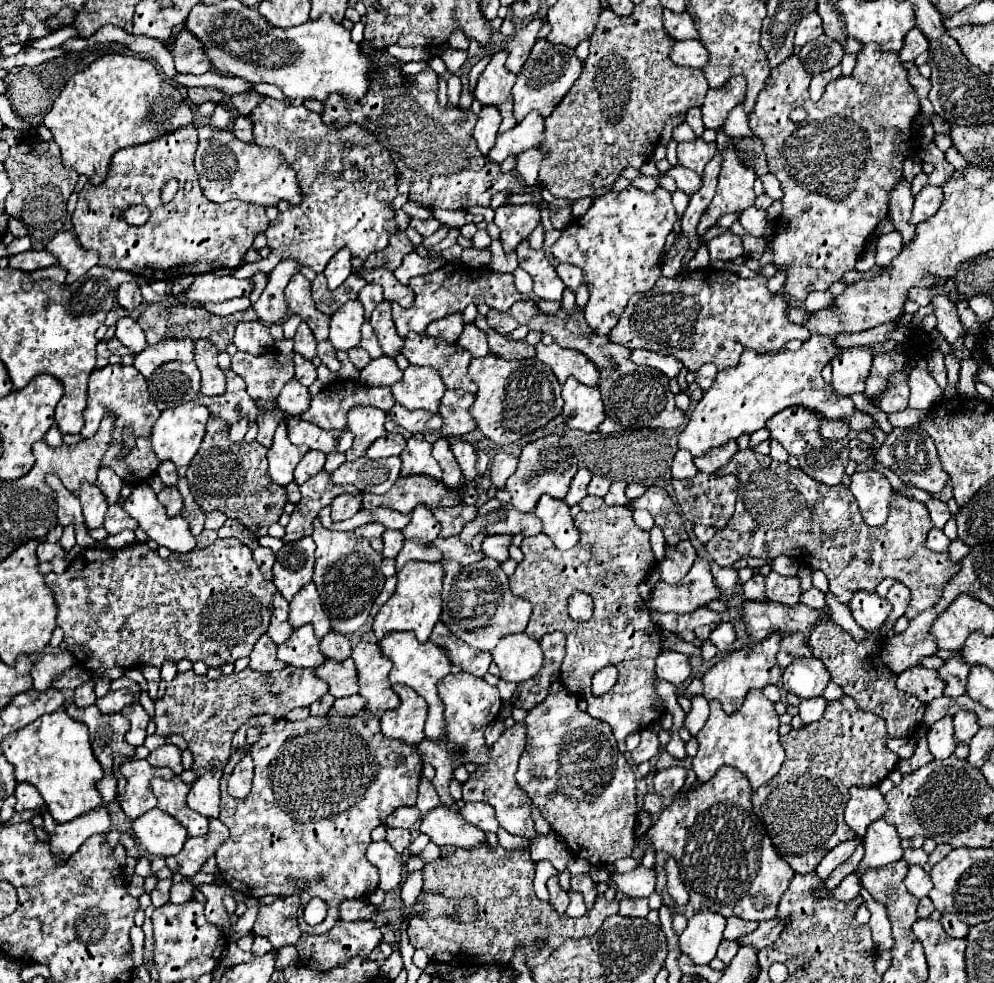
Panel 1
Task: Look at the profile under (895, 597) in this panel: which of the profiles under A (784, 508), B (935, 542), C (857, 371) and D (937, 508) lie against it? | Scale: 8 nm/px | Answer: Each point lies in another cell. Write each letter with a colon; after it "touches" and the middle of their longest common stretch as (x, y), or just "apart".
A: touches (909, 593)
B: apart
C: apart
D: apart

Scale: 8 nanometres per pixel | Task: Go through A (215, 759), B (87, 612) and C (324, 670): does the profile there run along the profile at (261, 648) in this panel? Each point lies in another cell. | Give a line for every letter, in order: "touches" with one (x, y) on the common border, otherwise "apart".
A: touches (267, 671)
B: touches (256, 642)
C: apart

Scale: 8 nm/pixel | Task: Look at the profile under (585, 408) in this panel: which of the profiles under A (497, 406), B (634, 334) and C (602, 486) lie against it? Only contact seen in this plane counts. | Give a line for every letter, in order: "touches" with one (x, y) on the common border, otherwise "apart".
A: touches (562, 399)
B: apart
C: apart

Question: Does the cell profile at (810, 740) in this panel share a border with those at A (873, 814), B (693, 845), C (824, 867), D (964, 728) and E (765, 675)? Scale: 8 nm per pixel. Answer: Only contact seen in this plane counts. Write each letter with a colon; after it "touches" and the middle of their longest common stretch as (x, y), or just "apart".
A: touches (846, 804)
B: touches (769, 835)
C: touches (831, 849)
D: apart
E: apart

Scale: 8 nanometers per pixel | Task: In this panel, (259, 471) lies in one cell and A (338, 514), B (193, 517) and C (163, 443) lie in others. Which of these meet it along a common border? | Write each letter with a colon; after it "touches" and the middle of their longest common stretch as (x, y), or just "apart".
A: apart
B: touches (193, 495)
C: touches (201, 441)

